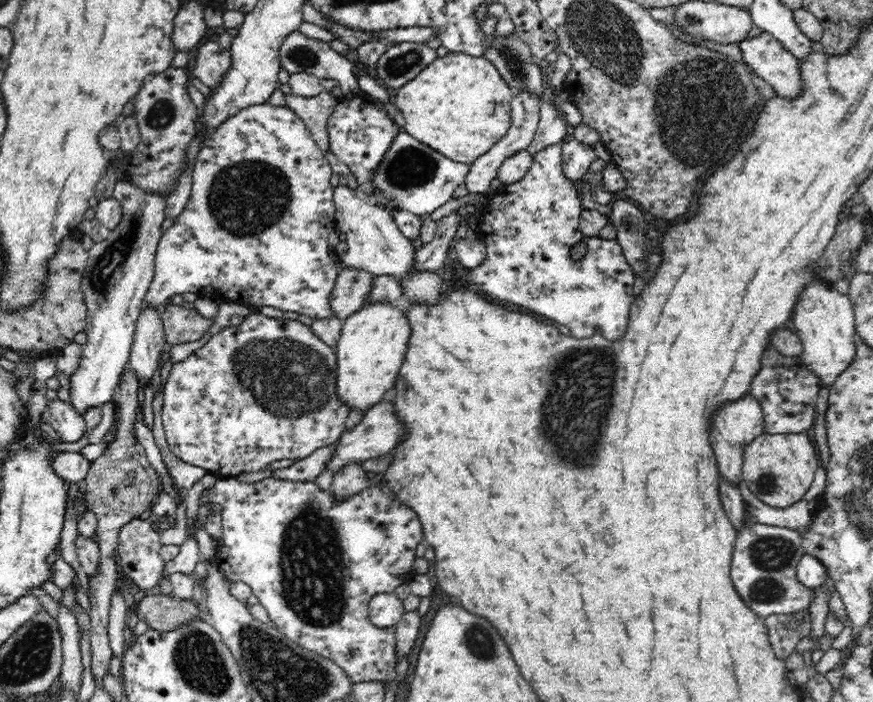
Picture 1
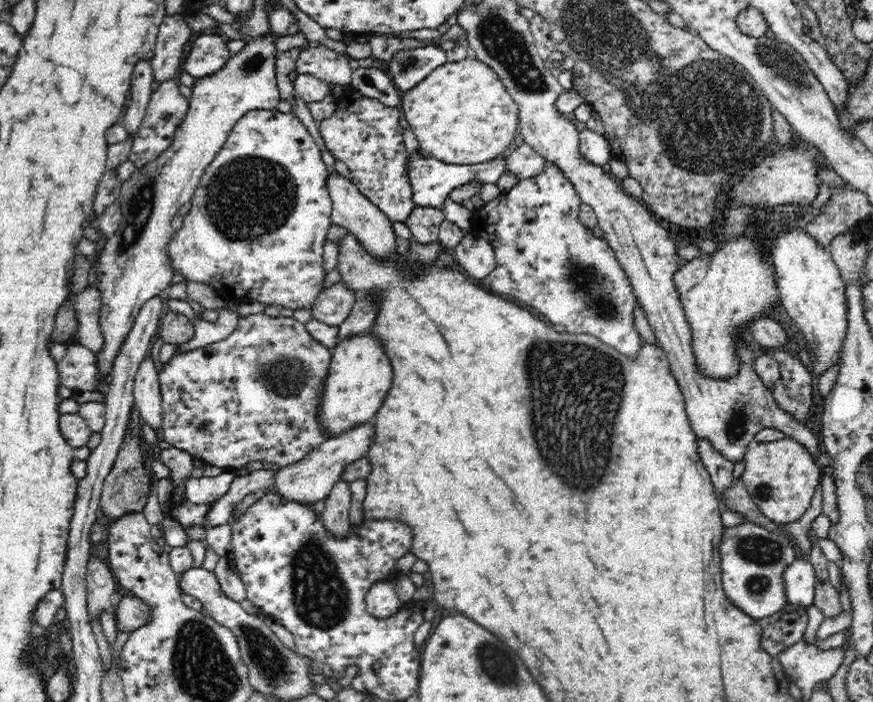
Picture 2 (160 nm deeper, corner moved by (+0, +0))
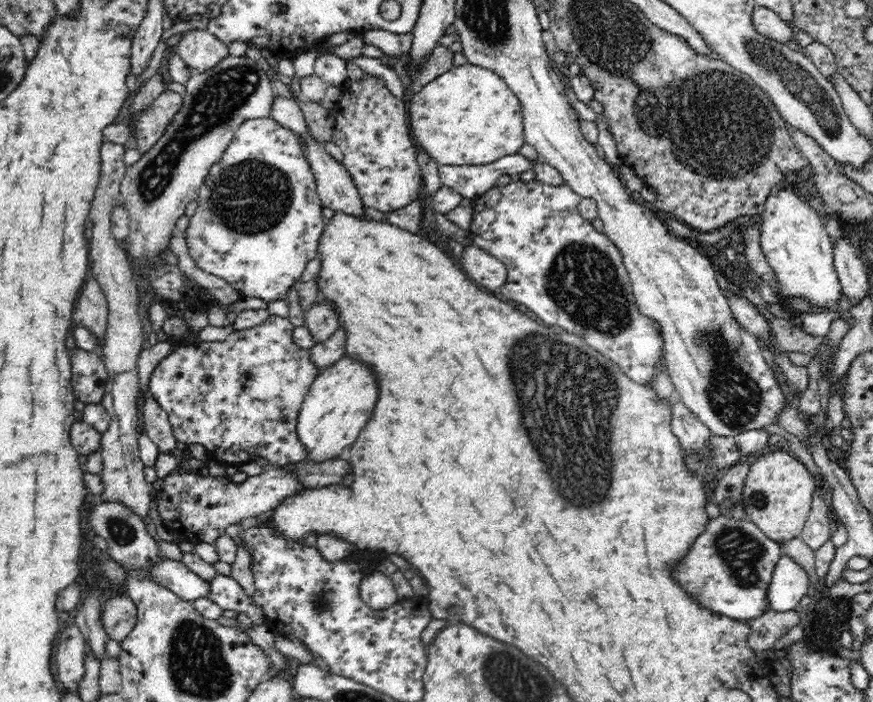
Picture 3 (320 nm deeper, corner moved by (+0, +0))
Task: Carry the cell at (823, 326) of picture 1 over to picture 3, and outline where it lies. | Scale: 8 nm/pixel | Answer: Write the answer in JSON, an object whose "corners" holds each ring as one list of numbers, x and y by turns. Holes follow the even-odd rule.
{"corners":[[778,187,776,194,768,195,759,220,759,229,762,232,760,246,766,255,768,264,776,273,782,296,801,296,809,300,813,306,817,306,819,310,824,310,825,308,825,310,832,310,832,312,836,311,842,287,833,263,833,242,830,241,825,222,819,216,819,213,808,204,806,198,796,193,793,188]]}

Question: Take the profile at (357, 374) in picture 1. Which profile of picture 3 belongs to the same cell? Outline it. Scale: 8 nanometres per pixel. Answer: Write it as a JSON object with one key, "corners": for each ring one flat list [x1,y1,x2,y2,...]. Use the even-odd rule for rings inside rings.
{"corners":[[342,357,336,364,322,369,308,388,296,420,296,434,306,448,308,461,324,464,336,460,345,448,352,446,370,420,376,400,378,382,368,366]]}

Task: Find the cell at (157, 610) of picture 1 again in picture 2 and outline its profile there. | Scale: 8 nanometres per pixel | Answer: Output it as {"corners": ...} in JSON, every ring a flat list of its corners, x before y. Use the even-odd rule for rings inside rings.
{"corners":[[126,594,116,604,113,613,117,632,132,632,150,620,150,609,140,598]]}

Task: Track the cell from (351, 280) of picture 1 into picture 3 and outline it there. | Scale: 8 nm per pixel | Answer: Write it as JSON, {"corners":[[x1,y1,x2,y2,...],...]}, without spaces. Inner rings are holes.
{"corners":[[321,299,320,303,306,311,304,318,304,325,308,327,308,331,314,337,316,344,328,340,339,327,334,307,323,299]]}

